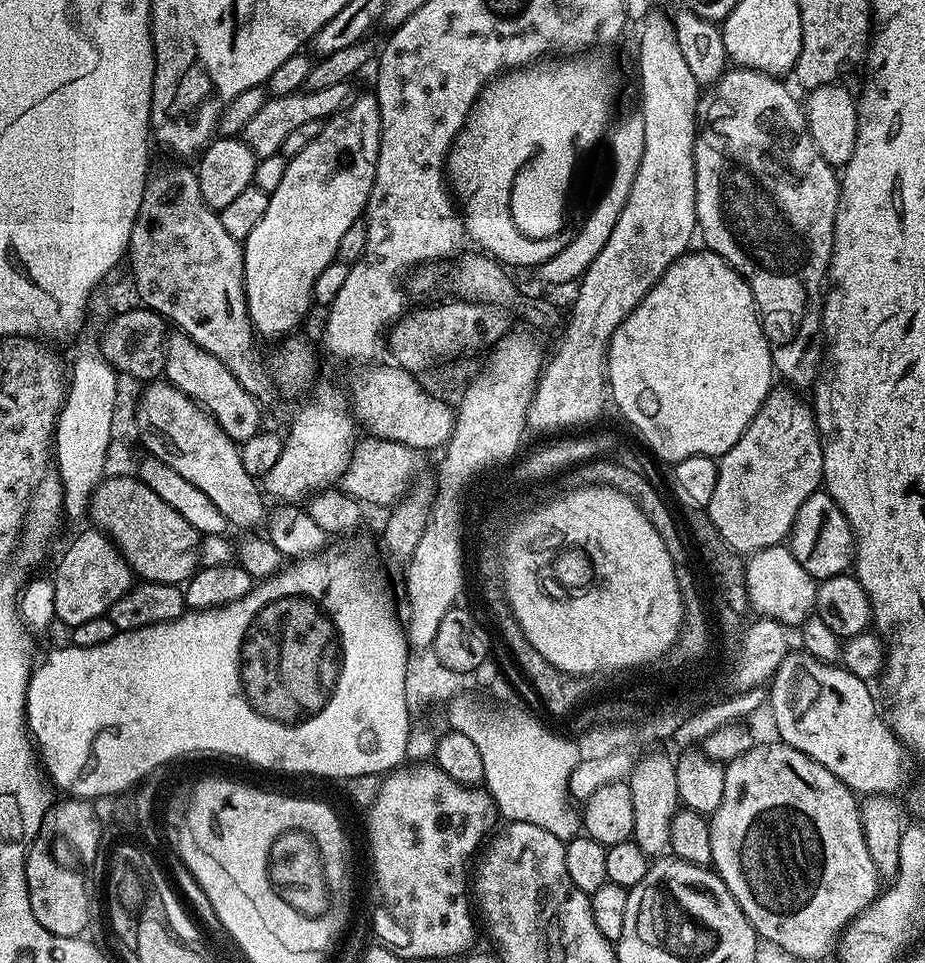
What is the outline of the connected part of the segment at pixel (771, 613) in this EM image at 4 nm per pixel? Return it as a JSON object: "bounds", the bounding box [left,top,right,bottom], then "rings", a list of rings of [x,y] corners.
{"bounds":[744,544,817,626],"rings":[[[775,544],[751,553],[747,557],[744,574],[746,590],[748,591],[748,608],[751,611],[756,611],[757,617],[779,620],[785,626],[791,626],[791,624],[799,626],[813,611],[816,602],[817,581],[813,580],[810,574],[806,574],[806,570],[802,570],[802,566],[798,566],[794,554],[784,544]]]}

